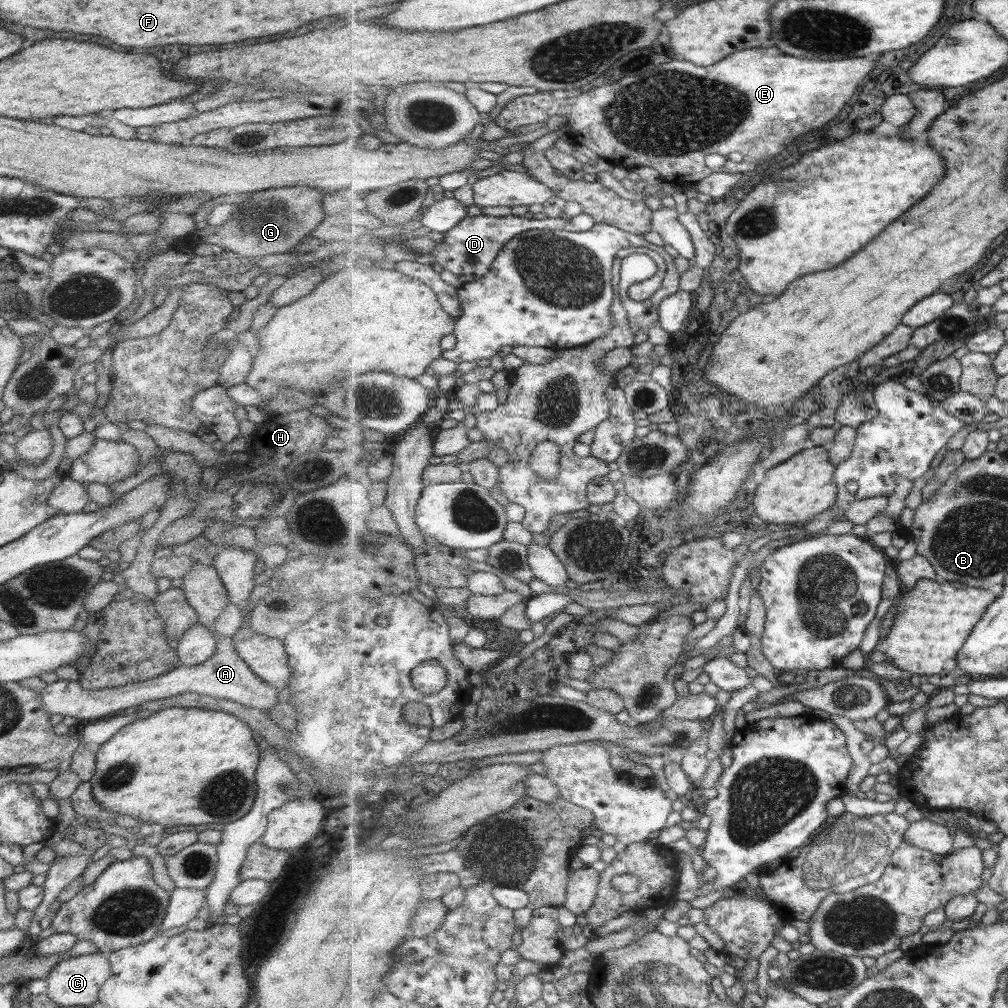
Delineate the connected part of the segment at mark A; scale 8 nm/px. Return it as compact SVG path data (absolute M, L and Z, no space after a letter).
M220 636L214 654L205 661L194 666L180 664L170 672L160 677L131 683L115 688L100 690L85 690L79 681L56 680L46 685L42 697L42 710L46 710L51 716L74 717L77 721L92 722L102 718L108 718L108 714L124 710L124 708L136 707L144 702L158 701L166 697L174 697L185 693L195 693L204 696L212 696L230 700L254 710L269 712L278 704L278 689L269 686L254 674L245 660L236 652L233 637Z

